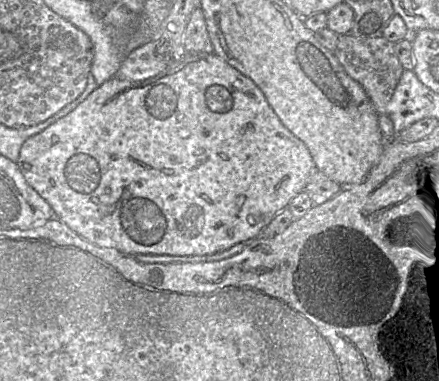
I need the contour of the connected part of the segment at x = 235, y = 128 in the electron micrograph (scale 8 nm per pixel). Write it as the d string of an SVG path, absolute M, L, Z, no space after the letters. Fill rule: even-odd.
M183 50L171 67L153 78L129 81L113 77L97 86L72 112L28 138L16 163L27 183L51 206L55 218L94 245L130 255L207 255L253 240L296 195L304 192L308 180L317 170L305 144L281 123L250 78L214 53L185 53Z

